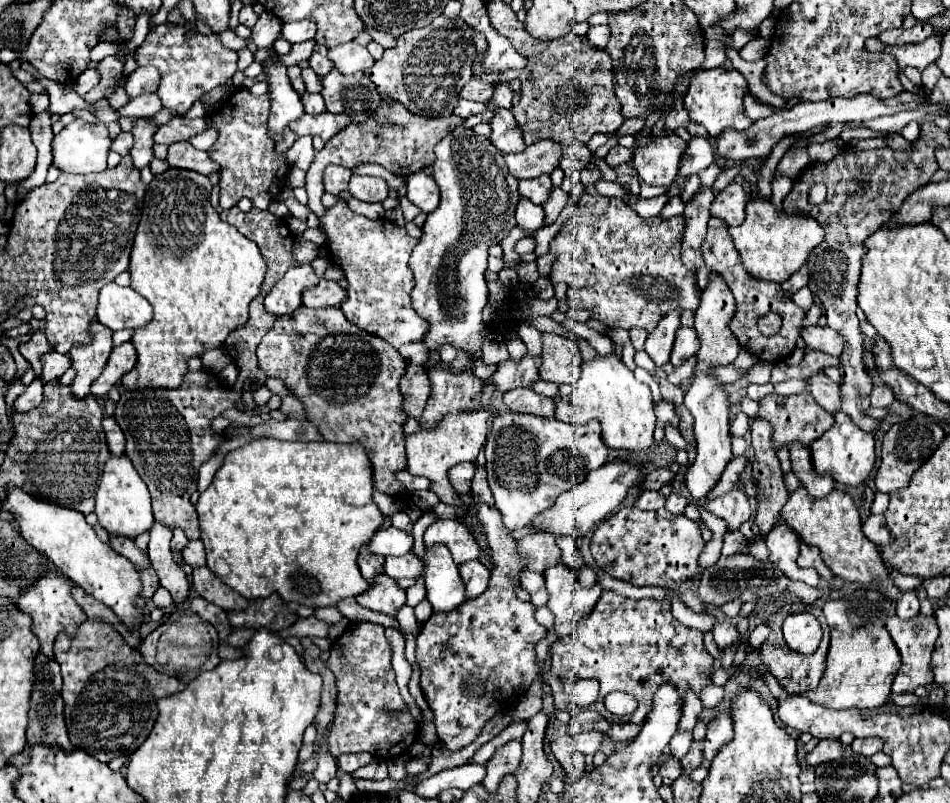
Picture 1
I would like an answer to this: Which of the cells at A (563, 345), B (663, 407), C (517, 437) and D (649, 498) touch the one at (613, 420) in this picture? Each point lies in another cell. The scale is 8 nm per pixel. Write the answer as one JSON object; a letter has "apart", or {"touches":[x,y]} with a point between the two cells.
{"A":{"touches":[580,374]},"B":{"touches":[654,413]},"C":{"touches":[600,430]},"D":"apart"}

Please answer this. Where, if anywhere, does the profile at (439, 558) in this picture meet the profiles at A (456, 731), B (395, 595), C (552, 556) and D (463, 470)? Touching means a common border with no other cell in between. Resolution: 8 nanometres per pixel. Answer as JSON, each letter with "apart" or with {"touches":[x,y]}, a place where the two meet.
{"A":{"touches":[450,610]},"B":"apart","C":"apart","D":"apart"}

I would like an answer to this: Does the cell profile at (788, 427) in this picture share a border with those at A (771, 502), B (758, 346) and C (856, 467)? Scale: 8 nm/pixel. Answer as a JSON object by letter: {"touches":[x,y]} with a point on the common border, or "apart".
{"A":{"touches":[772,427]},"B":"apart","C":{"touches":[825,432]}}

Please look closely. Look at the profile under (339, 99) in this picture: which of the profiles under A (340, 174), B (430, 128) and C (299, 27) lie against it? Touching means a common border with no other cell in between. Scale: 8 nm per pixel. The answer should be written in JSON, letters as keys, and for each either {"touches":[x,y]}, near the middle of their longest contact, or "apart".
{"A":"apart","B":{"touches":[369,117]},"C":"apart"}

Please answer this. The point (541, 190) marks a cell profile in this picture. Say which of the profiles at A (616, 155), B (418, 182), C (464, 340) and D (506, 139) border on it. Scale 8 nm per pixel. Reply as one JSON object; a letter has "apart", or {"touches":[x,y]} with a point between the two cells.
{"A":"apart","B":"apart","C":{"touches":[518,188]},"D":"apart"}

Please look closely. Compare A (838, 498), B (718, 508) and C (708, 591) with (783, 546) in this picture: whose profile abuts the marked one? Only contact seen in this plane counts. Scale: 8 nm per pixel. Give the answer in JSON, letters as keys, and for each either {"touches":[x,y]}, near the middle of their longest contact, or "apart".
{"A":{"touches":[792,530]},"B":"apart","C":{"touches":[774,566]}}

